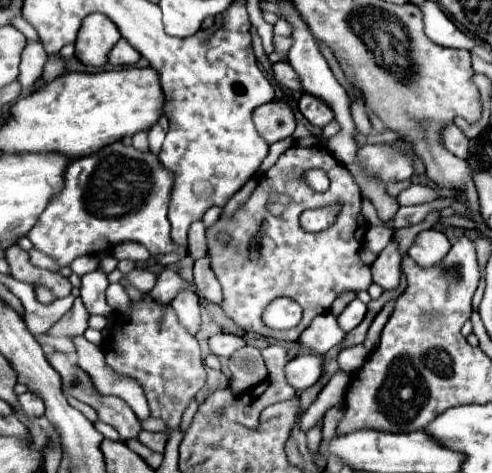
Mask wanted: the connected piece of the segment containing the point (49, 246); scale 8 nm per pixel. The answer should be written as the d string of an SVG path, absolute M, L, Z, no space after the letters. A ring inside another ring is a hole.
M114 142L106 148L102 148L96 154L76 158L74 162L68 164L66 176L64 176L64 190L54 196L54 200L48 204L48 208L40 214L36 226L28 232L30 242L34 244L36 250L52 256L56 264L70 266L70 262L78 256L96 256L98 252L112 252L114 246L122 242L138 242L150 250L150 254L168 254L176 252L180 256L186 256L186 248L176 246L168 236L170 236L170 222L166 218L168 210L168 198L170 198L170 188L172 188L172 172L166 170L160 160L152 152L138 152L132 146L124 146L122 142ZM98 190L116 194L116 198L92 198Z

